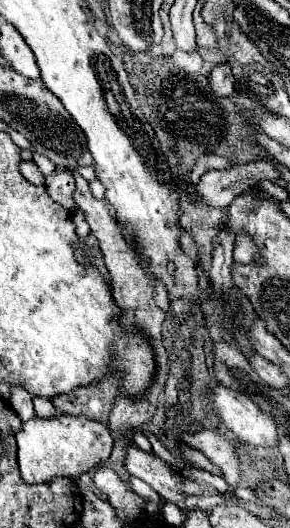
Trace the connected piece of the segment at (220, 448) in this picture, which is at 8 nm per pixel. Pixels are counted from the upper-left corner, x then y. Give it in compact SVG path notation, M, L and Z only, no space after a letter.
M214 429L199 431L195 436L191 434L181 436L181 442L201 450L215 466L219 466L225 482L229 484L229 492L235 492L241 476L241 470L239 470L241 462L239 462L237 448L231 444L229 438L224 438L218 429Z

